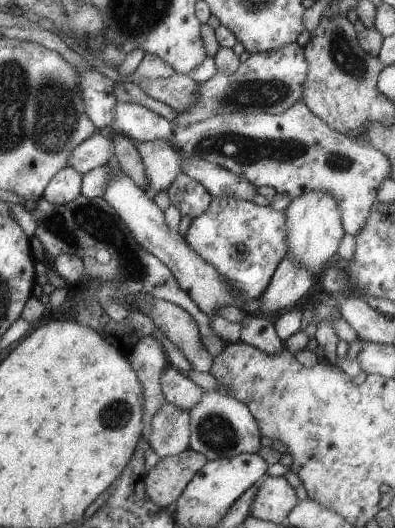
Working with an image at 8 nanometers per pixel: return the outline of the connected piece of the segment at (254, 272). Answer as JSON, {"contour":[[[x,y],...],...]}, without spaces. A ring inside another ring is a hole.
{"contour":[[[213,198],[209,209],[192,219],[184,239],[203,261],[214,265],[215,269],[227,279],[229,287],[233,289],[233,295],[237,297],[237,303],[247,303],[251,299],[257,299],[266,291],[278,265],[282,263],[283,257],[287,253],[286,217],[285,209],[275,211],[267,204],[259,206],[240,199]]]}

